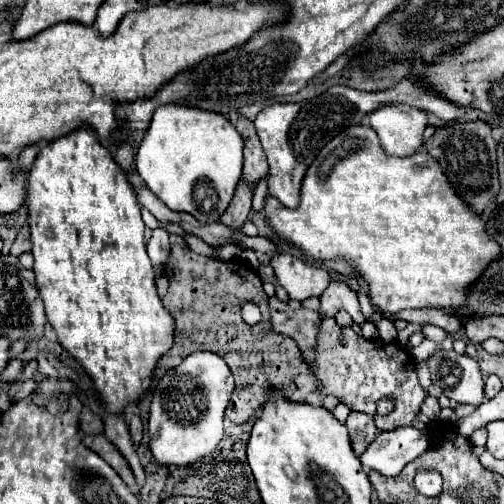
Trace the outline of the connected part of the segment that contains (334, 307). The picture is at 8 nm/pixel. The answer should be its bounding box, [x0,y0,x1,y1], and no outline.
[321,284,365,324]

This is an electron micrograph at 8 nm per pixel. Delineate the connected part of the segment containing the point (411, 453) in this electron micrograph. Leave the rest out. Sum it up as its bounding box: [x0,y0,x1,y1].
[361,426,428,476]

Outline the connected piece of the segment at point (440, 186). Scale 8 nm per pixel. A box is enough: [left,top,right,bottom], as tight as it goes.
[265,126,501,312]

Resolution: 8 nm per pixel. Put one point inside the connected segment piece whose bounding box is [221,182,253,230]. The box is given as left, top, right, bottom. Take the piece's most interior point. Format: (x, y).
(240, 206)

